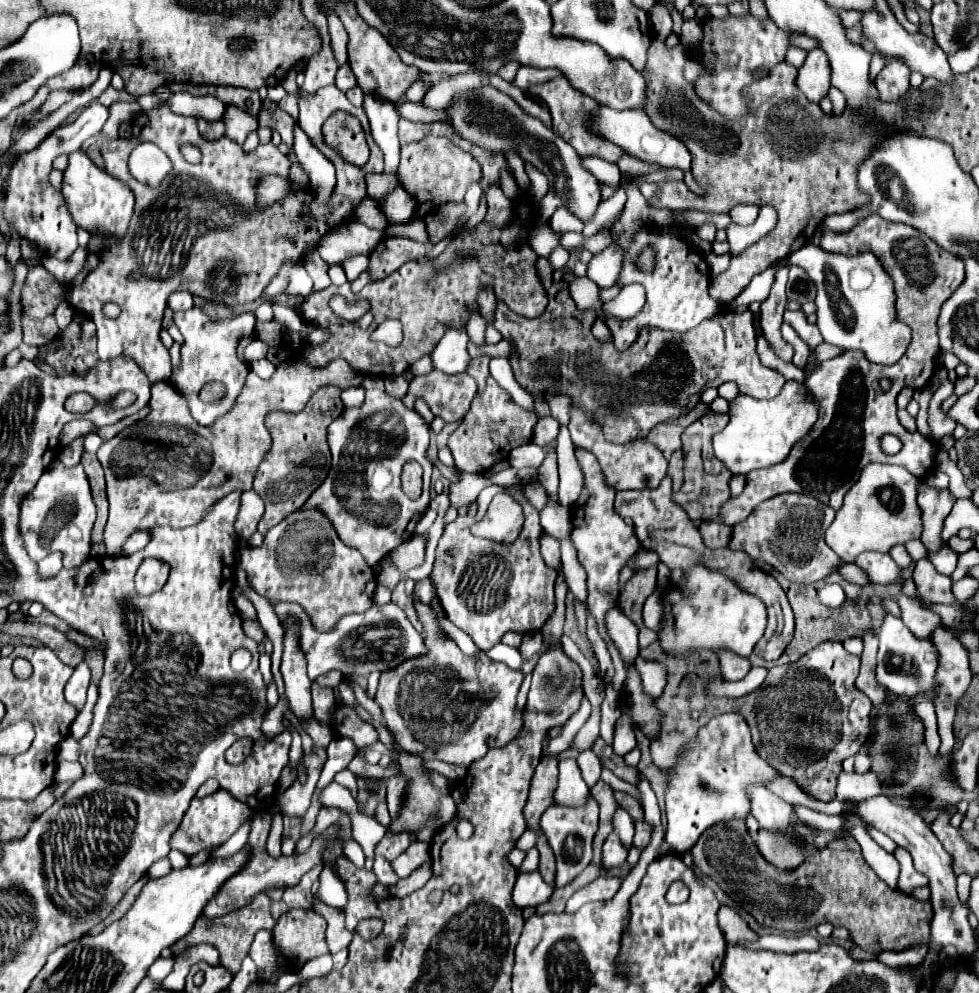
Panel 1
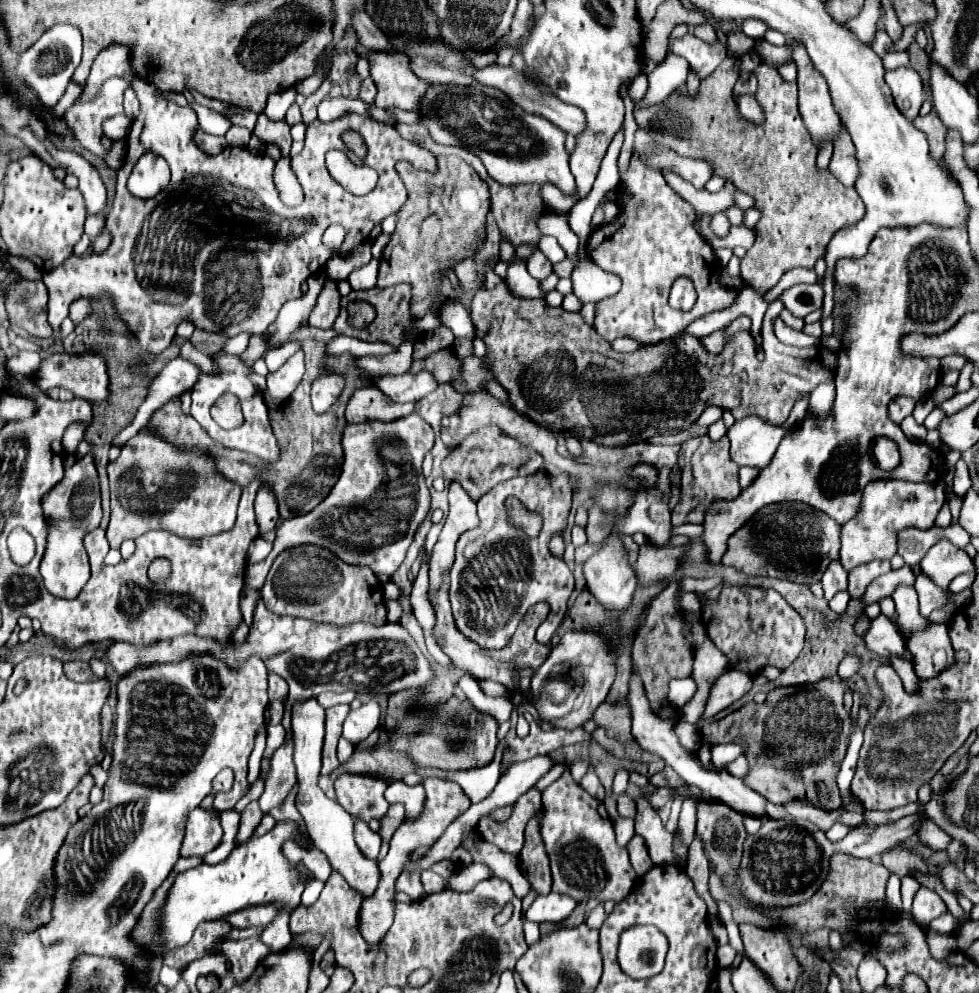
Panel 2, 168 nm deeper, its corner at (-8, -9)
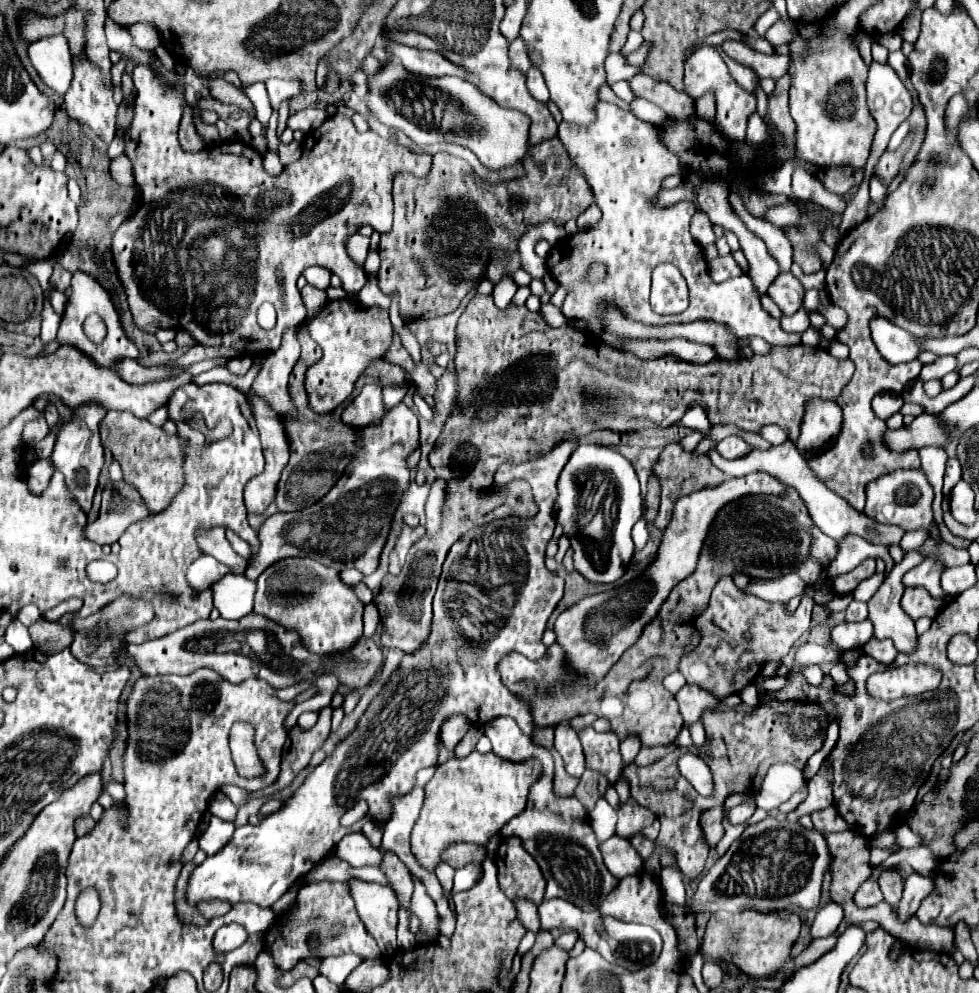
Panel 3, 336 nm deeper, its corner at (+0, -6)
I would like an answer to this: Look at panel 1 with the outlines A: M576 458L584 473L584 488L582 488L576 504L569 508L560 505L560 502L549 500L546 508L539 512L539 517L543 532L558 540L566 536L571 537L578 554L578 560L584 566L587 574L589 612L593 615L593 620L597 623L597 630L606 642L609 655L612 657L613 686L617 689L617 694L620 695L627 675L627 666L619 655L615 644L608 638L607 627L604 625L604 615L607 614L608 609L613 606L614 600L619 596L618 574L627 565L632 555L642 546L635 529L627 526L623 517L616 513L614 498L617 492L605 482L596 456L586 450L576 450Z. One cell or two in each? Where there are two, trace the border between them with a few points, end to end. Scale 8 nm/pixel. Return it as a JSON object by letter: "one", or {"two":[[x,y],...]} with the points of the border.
{"A":{"two":[[571,508],[570,517],[574,527],[569,536]]}}

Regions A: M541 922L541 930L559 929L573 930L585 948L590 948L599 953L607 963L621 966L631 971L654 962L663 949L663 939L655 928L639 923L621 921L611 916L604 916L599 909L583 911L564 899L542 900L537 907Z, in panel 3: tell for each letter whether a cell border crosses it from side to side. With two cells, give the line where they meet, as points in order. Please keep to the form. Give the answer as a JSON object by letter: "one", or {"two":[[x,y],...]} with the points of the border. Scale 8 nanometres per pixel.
{"A":"one"}

